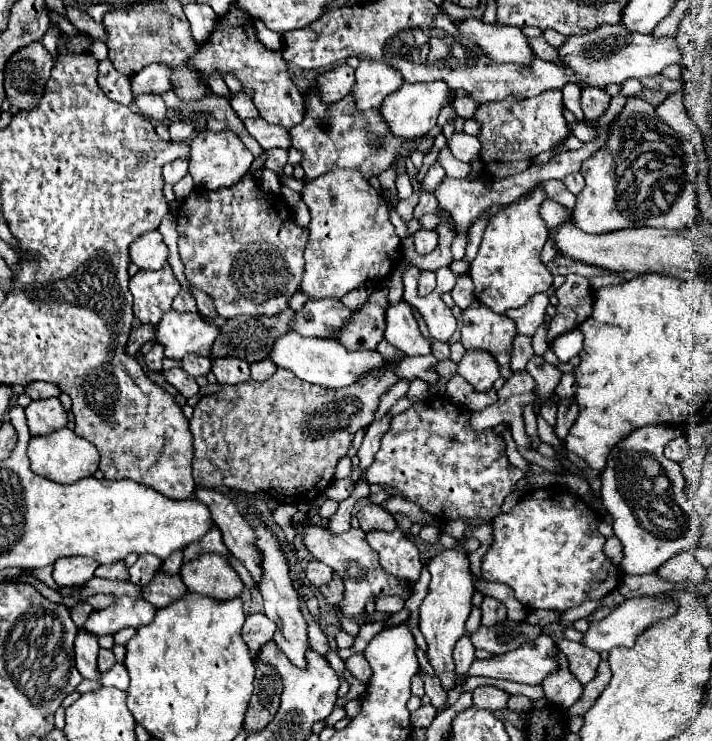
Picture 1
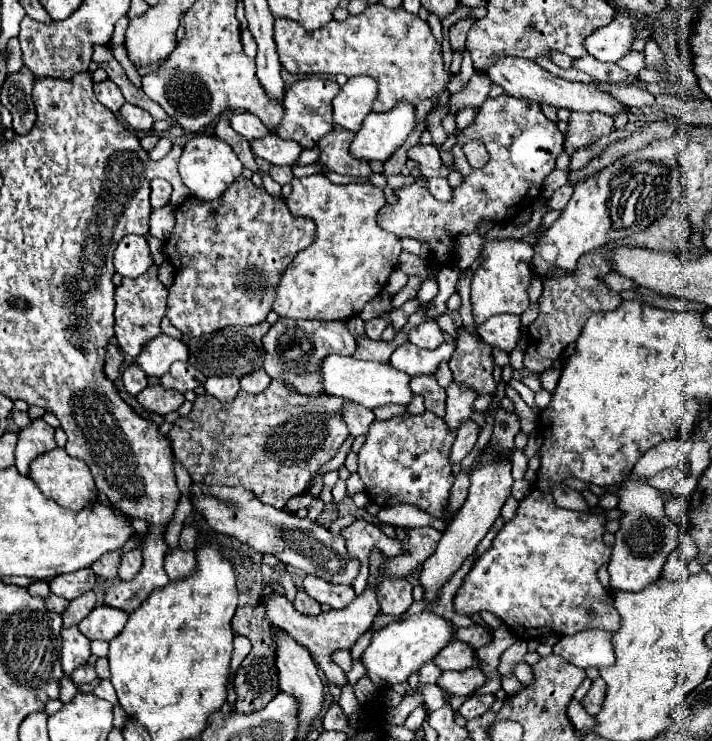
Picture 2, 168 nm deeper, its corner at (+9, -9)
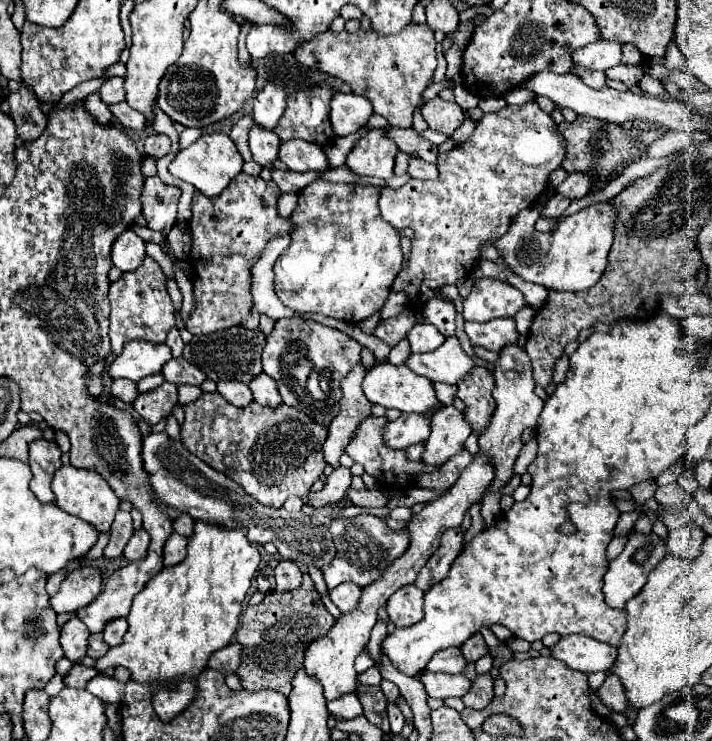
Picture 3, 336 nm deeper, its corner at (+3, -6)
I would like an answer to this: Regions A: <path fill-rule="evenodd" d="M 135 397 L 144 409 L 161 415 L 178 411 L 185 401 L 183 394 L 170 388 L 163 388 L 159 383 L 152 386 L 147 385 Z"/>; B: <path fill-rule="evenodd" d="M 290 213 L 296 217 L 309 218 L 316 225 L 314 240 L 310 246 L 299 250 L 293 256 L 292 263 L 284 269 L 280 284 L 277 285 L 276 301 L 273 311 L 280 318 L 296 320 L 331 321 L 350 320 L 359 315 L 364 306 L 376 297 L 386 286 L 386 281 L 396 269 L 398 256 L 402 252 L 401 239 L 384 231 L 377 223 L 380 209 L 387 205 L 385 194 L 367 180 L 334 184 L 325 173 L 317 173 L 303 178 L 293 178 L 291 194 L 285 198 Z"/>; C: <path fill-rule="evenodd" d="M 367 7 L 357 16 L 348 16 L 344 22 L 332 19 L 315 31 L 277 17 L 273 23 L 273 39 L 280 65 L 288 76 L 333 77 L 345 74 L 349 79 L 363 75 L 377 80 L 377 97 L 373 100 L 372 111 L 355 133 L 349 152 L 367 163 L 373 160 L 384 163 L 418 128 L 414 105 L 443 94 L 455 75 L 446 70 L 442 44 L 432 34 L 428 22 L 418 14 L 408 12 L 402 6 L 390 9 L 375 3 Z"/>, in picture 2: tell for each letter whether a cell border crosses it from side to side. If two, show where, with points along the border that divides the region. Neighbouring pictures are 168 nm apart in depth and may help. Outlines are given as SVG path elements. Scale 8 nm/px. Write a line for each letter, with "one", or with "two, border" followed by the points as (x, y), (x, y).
A: one
B: one
C: two, border (414, 104), (401, 99), (394, 107), (390, 107), (386, 111), (372, 111)

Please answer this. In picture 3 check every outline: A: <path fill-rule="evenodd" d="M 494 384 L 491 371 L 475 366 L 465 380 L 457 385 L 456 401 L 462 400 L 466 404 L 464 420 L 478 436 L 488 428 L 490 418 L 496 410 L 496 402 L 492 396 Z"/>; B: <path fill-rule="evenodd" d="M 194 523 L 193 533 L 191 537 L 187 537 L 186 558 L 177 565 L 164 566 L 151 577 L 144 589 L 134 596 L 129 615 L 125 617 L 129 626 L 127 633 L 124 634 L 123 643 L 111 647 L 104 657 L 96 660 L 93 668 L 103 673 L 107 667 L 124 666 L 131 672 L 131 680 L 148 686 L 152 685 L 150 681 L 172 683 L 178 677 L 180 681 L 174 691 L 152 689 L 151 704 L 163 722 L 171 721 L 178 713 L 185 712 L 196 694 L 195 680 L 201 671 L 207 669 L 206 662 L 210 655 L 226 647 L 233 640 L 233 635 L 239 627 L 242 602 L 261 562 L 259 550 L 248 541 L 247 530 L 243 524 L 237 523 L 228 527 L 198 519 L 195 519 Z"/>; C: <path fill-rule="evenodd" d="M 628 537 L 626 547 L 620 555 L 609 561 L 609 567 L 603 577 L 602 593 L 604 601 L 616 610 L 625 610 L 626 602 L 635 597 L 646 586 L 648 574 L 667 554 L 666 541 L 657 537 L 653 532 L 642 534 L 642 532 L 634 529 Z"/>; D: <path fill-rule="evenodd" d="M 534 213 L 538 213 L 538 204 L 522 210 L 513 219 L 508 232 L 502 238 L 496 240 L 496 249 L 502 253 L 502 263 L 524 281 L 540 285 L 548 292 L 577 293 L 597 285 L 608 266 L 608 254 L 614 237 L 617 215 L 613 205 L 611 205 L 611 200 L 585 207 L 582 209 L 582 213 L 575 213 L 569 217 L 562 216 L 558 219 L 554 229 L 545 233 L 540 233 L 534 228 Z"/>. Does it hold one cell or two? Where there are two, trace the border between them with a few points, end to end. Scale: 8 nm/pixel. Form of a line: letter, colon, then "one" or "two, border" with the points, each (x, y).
A: one
B: one
C: one
D: one

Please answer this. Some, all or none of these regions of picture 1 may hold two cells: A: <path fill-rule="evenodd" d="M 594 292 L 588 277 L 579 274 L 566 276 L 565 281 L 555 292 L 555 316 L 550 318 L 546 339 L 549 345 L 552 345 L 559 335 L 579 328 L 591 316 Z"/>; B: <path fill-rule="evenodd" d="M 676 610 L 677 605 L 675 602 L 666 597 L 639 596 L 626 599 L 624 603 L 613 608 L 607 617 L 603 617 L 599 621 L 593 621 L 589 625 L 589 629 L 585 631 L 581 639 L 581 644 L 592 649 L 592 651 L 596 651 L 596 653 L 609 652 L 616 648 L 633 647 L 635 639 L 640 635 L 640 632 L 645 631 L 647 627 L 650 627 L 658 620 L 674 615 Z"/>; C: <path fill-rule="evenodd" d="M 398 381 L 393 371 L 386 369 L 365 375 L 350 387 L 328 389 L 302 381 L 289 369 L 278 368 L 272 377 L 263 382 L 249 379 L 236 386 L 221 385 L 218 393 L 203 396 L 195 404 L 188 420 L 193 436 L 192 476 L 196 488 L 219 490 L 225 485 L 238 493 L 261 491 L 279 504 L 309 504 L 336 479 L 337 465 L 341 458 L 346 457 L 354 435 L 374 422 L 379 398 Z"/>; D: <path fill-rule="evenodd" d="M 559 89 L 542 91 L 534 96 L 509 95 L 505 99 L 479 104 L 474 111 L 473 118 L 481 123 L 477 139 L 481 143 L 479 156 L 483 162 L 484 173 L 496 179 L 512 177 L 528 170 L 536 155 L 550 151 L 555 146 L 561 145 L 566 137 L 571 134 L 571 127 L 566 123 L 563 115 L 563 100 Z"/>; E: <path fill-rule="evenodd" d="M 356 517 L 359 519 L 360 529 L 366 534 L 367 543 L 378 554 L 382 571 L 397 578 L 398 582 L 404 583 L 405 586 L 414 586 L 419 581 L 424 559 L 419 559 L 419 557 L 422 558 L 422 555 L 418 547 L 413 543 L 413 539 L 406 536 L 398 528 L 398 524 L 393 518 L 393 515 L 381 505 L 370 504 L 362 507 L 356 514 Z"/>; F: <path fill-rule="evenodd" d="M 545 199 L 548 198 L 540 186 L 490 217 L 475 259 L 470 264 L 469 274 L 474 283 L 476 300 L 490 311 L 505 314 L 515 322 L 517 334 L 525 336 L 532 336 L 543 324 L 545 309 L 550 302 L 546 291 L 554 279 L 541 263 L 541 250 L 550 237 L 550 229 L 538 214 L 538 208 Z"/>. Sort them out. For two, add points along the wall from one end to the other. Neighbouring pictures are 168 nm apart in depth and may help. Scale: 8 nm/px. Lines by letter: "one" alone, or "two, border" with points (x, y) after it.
A: one
B: one
C: one
D: one
E: two, border (397, 528), (389, 531), (377, 529), (365, 533)
F: two, border (545, 293), (537, 293), (523, 306), (509, 308), (503, 313)

